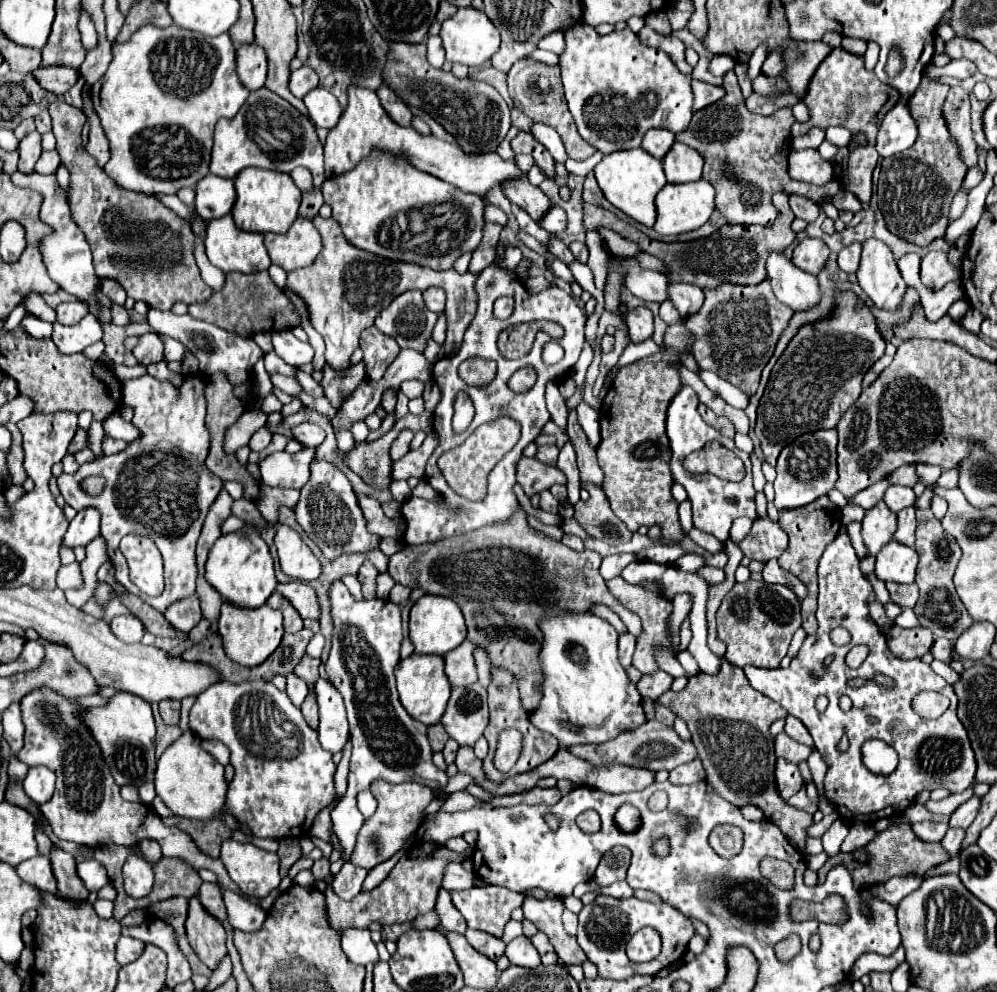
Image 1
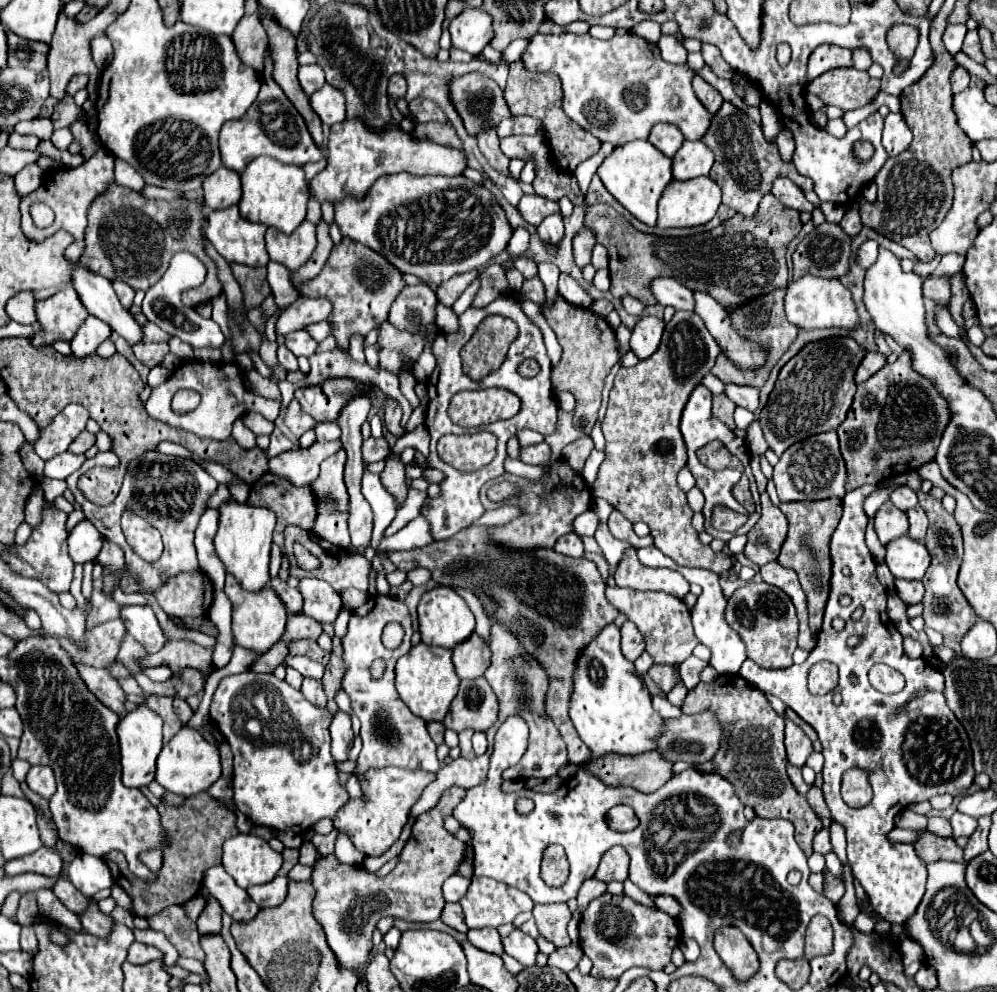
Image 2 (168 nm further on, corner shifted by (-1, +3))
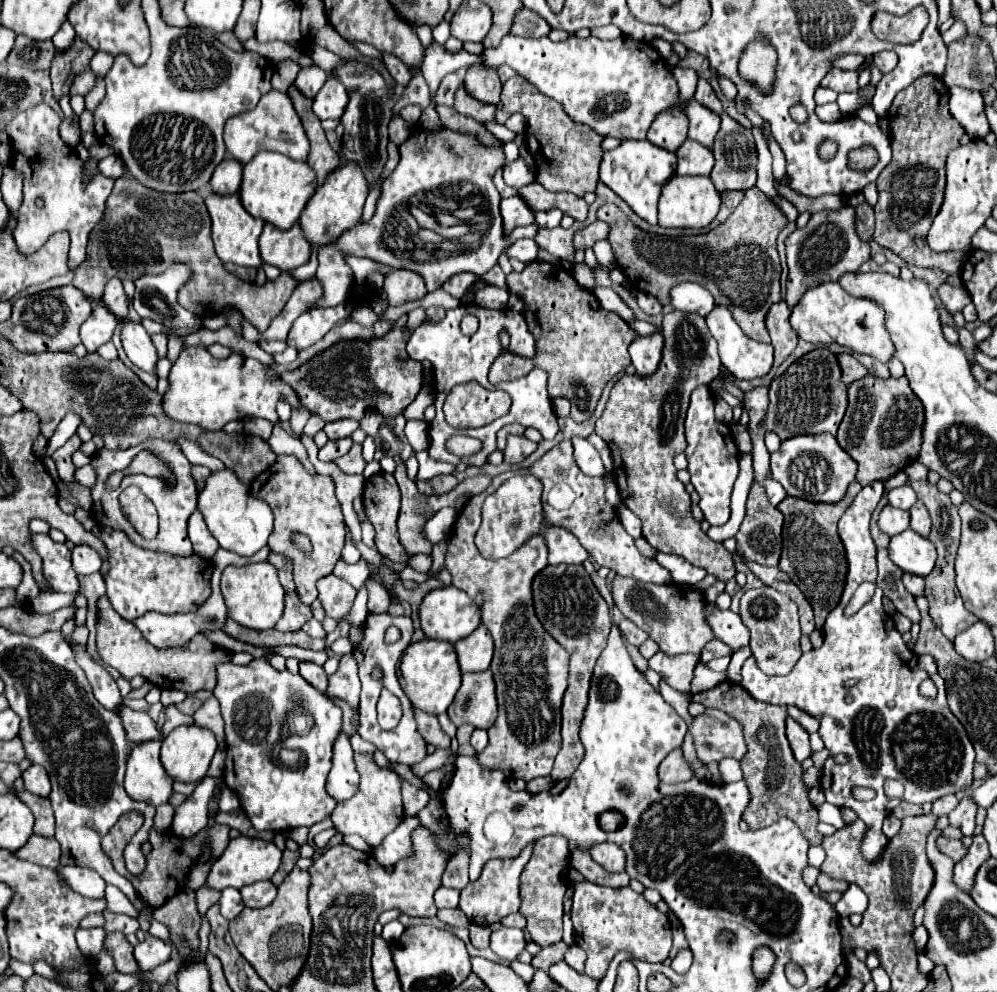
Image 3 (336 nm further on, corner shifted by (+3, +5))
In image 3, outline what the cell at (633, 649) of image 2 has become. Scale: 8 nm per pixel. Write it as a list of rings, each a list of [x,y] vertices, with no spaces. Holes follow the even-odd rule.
[[[622,620],[622,622],[620,622],[620,630],[622,630],[622,634],[626,636],[626,640],[628,640],[632,646],[636,646],[636,648],[640,648],[644,640],[648,640],[648,634],[646,634],[644,630],[640,630],[636,624],[632,624],[630,620]]]

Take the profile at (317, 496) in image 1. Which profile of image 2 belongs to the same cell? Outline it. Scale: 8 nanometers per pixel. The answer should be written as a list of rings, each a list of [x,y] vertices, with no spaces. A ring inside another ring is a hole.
[[[340,448],[320,466],[320,478],[312,484],[318,496],[318,520],[314,534],[338,548],[350,544],[348,538],[348,492],[342,480],[346,452]]]

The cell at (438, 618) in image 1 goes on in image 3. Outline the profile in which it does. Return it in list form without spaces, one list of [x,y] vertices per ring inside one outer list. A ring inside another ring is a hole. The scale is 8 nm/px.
[[[444,586],[428,592],[420,604],[420,622],[422,630],[428,638],[444,640],[444,642],[458,642],[464,636],[472,634],[480,626],[480,610],[478,606],[466,596],[466,592],[454,588],[454,586]]]

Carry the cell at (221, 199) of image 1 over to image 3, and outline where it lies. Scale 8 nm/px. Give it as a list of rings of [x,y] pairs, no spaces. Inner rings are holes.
[[[226,158],[214,170],[210,186],[214,194],[236,194],[240,188],[240,182],[242,182],[242,166],[236,160]]]

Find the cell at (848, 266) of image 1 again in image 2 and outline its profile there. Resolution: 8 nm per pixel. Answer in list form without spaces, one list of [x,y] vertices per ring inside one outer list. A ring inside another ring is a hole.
[[[866,240],[860,250],[858,250],[858,264],[862,268],[870,268],[878,258],[878,242],[874,240]]]

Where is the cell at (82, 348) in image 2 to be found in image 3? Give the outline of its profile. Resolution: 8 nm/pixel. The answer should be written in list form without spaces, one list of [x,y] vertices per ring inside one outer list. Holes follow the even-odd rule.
[[[94,306],[90,318],[80,328],[82,344],[86,346],[88,352],[96,352],[98,346],[106,344],[112,338],[114,328],[116,328],[116,318],[106,308]]]

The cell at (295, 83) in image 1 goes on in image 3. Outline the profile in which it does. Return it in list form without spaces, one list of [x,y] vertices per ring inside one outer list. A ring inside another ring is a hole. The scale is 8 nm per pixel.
[[[308,66],[308,68],[300,68],[296,80],[294,80],[294,86],[308,98],[314,98],[318,94],[318,90],[324,86],[328,74],[318,68],[318,66]]]

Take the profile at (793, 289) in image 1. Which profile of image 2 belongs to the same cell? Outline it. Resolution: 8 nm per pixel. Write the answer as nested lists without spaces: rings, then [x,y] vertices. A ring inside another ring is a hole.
[[[804,276],[794,280],[786,290],[786,318],[802,330],[816,328],[846,328],[854,330],[860,326],[860,314],[852,300],[852,292],[840,280],[826,280],[816,276]]]

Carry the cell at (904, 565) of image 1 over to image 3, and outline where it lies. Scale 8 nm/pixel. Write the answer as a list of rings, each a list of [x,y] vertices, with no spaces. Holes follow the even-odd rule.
[[[908,528],[902,534],[890,538],[888,556],[898,568],[902,568],[902,572],[926,576],[934,568],[936,548],[928,538]]]

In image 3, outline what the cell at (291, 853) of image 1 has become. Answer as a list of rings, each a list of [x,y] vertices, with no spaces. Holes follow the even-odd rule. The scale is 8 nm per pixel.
[[[284,850],[284,854],[282,854],[282,864],[280,864],[280,868],[276,870],[276,874],[272,876],[272,882],[276,884],[276,886],[280,886],[282,884],[282,880],[286,878],[286,874],[294,868],[294,864],[296,864],[296,860],[300,858],[300,854],[298,852],[292,852],[292,850]]]

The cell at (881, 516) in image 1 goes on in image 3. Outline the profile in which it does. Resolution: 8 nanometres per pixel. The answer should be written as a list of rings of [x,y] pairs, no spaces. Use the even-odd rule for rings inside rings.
[[[886,504],[880,512],[880,518],[878,518],[878,526],[884,534],[888,536],[894,536],[894,534],[900,534],[908,528],[910,524],[910,516],[906,510],[898,510],[898,508],[892,508],[890,504]]]

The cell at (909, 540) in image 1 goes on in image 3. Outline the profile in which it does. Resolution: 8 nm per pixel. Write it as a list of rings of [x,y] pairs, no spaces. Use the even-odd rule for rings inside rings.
[[[916,502],[910,508],[910,528],[914,532],[918,532],[920,536],[930,534],[930,516],[928,516],[928,510],[926,510],[926,506],[922,502]]]

